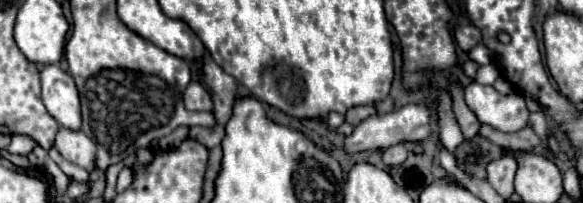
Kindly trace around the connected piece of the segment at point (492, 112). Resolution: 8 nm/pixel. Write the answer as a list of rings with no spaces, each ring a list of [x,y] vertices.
[[[470,83],[466,103],[478,115],[480,123],[504,133],[516,133],[528,123],[530,113],[526,109],[524,97],[518,93],[502,95],[492,85]]]

